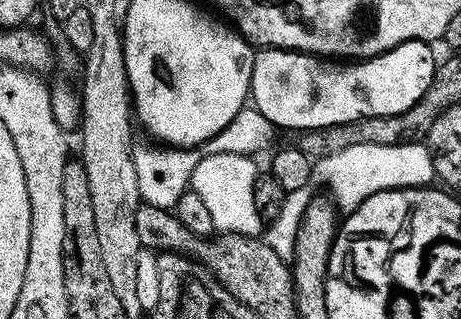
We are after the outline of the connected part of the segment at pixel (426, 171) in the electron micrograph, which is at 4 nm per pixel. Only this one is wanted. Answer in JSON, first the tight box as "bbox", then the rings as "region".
{"bbox":[310,143,435,214],"region":[[[367,143],[347,146],[335,154],[318,157],[313,163],[310,183],[315,186],[328,184],[330,197],[336,207],[342,213],[348,214],[358,208],[371,194],[384,191],[386,184],[392,184],[394,188],[424,187],[430,185],[435,177],[433,156],[426,143],[405,143],[395,146]]]}

